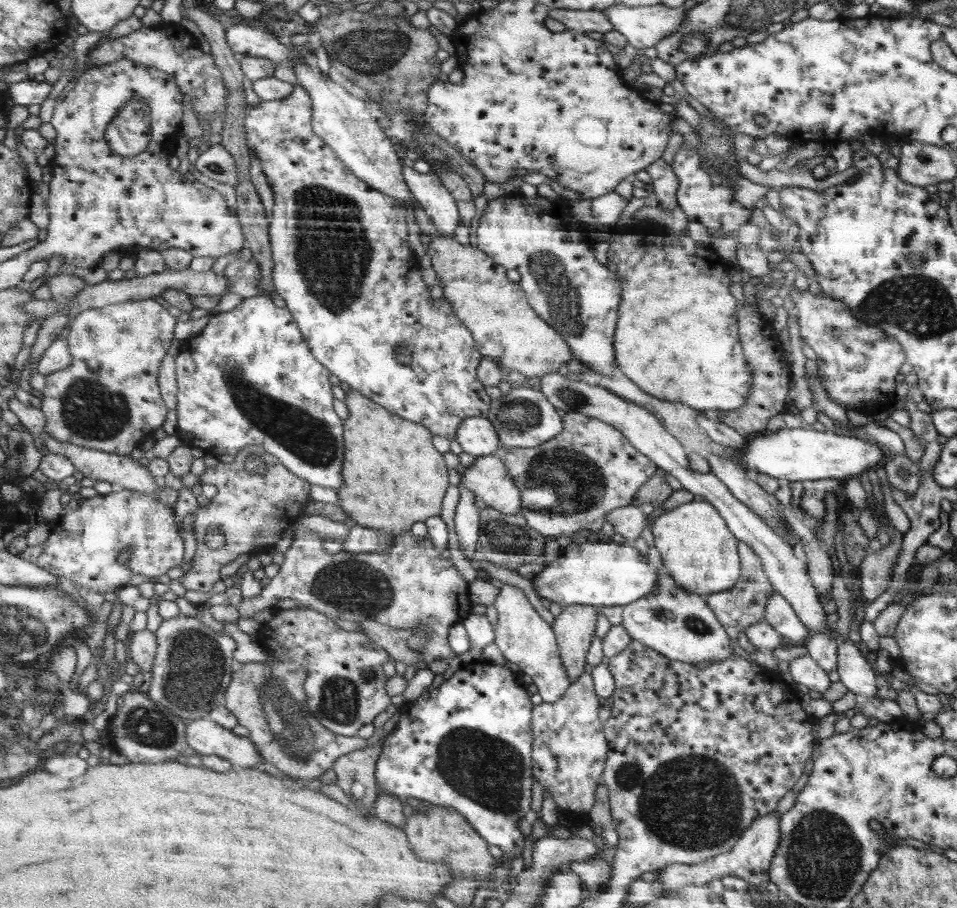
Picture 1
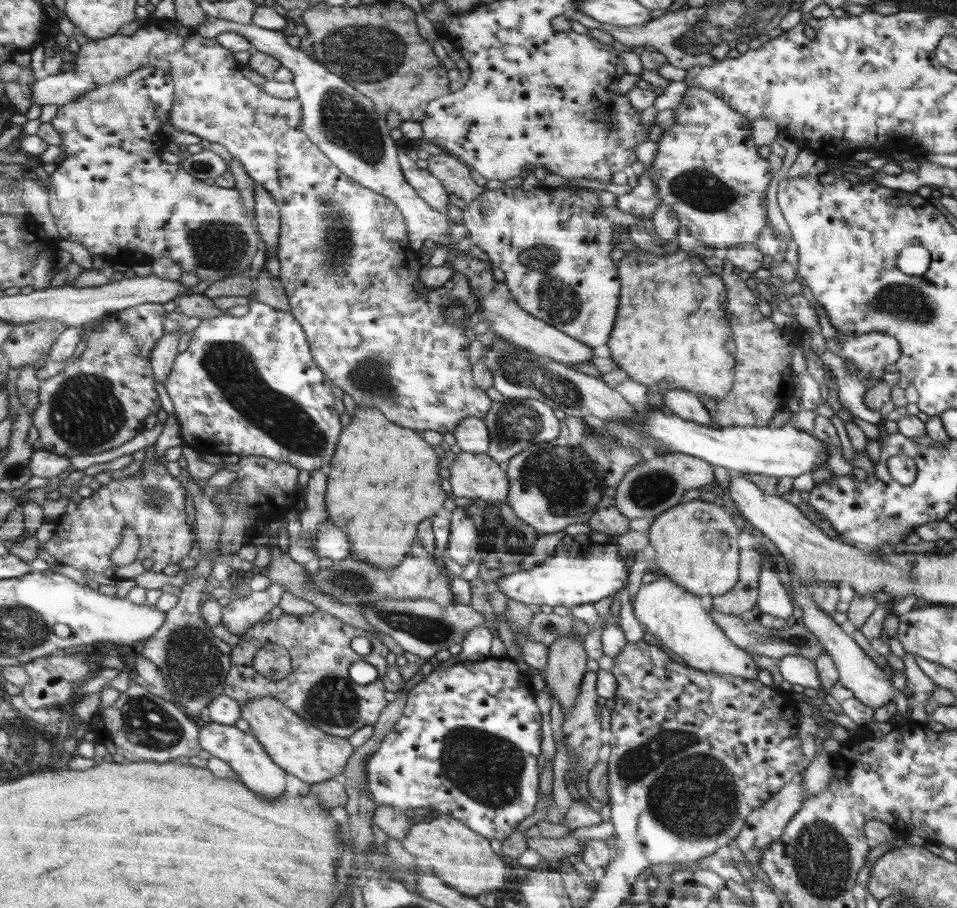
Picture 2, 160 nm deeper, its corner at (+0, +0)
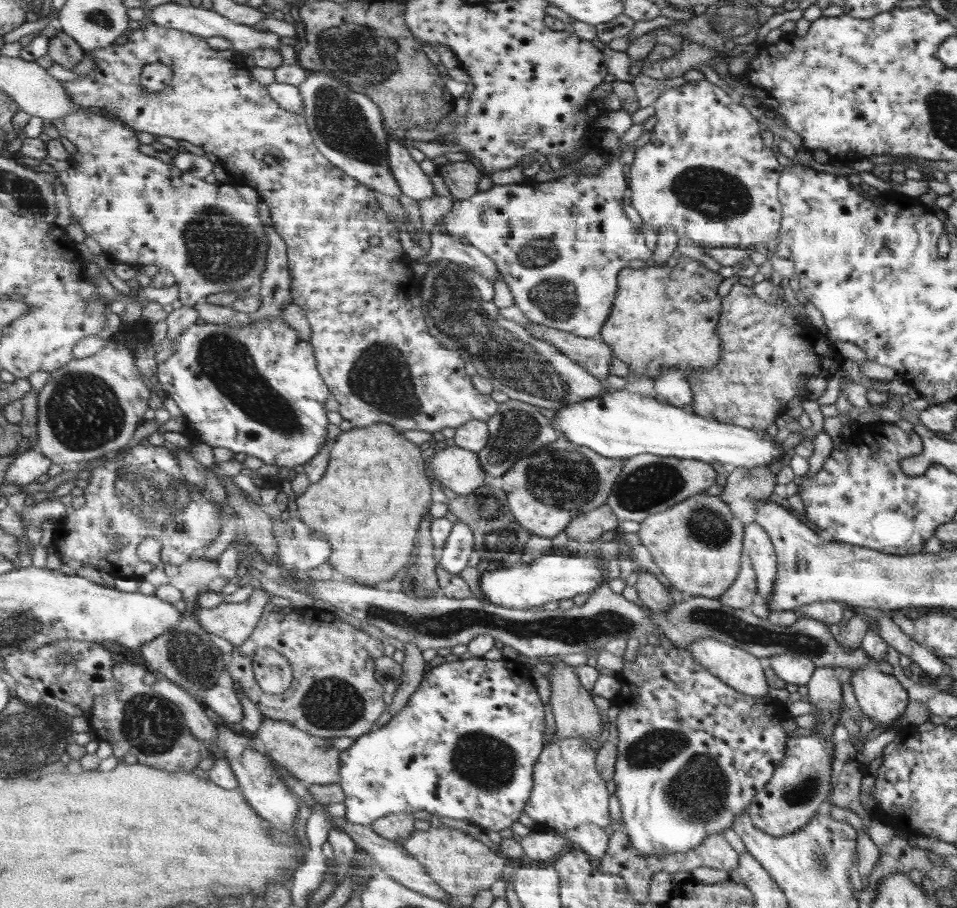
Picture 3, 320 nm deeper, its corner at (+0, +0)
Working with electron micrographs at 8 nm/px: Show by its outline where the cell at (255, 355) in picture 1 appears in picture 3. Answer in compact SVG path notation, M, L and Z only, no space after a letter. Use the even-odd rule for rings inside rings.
M280 316L273 318L253 321L246 326L228 326L227 324L205 323L195 324L185 330L174 343L175 353L158 366L159 380L163 390L168 396L171 396L178 402L188 423L188 434L192 439L202 439L204 443L218 448L229 448L234 453L243 452L244 454L261 458L266 464L276 465L278 467L288 466L292 468L299 464L306 464L320 453L327 438L328 418L324 410L324 402L330 396L331 390L326 388L326 383L322 380L317 362L314 358L312 345L301 338L300 331L292 327Z

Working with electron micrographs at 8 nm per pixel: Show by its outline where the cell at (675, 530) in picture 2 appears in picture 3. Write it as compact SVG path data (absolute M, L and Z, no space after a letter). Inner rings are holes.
M705 492L685 498L682 502L674 503L664 512L657 512L640 523L637 531L642 546L652 555L654 564L668 578L672 588L680 590L686 597L702 596L718 599L724 596L729 586L733 584L740 570L742 548L742 532L744 525L733 514L733 509L725 500Z

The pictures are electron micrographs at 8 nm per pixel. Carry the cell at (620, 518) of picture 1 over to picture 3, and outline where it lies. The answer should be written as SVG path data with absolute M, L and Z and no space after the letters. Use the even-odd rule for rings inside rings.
M604 504L597 509L591 510L589 513L574 517L565 531L568 538L579 542L593 542L600 539L600 536L604 532L608 532L608 530L618 531L620 524L618 517L612 512L612 509Z

